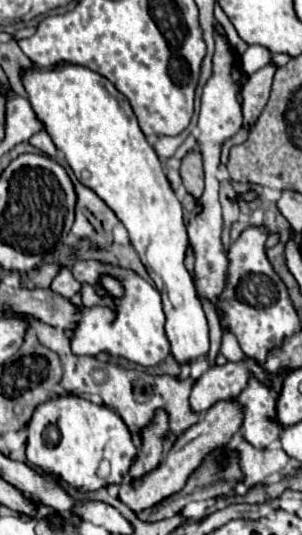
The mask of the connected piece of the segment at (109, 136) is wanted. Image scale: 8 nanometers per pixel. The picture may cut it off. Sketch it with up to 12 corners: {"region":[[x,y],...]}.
{"region":[[73,64],[29,70],[37,118],[125,224],[183,366],[209,326],[183,208],[127,98]]}

